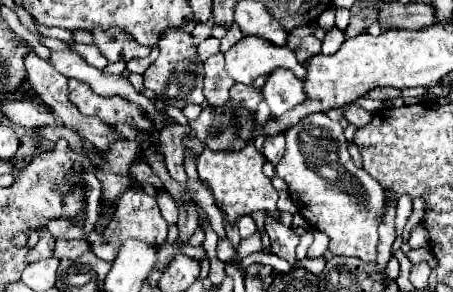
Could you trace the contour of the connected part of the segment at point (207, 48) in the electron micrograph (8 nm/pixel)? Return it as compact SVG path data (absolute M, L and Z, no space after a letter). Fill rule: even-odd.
M209 37L199 44L197 52L201 60L206 60L209 56L219 52L220 40L214 37Z

